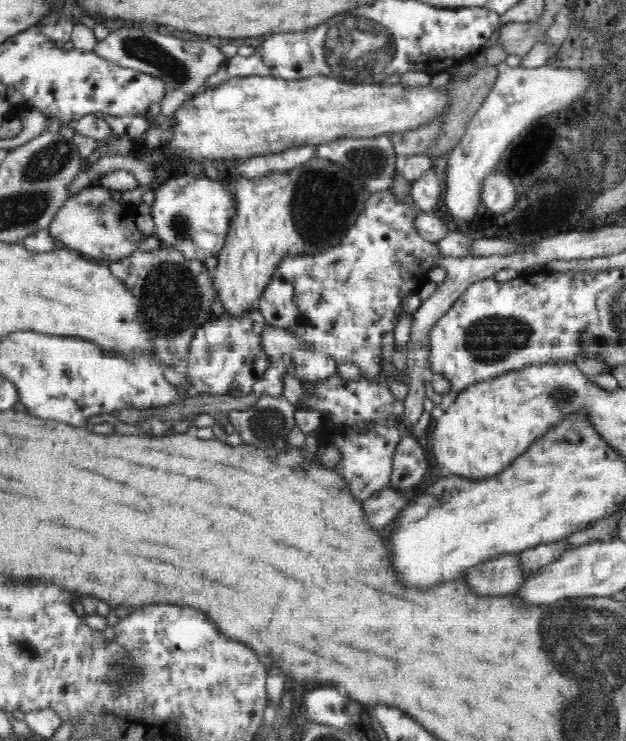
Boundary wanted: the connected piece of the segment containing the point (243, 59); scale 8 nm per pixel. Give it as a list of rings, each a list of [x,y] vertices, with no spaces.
[[[258,50],[250,56],[237,54],[229,58],[228,62],[216,74],[210,76],[201,90],[204,91],[210,87],[218,86],[229,78],[268,75],[270,75],[269,68],[264,64]]]

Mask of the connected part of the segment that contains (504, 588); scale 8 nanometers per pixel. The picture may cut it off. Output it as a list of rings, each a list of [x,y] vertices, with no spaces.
[[[519,553],[502,554],[467,569],[466,585],[470,586],[471,590],[474,590],[478,595],[504,595],[516,592],[530,574],[530,572],[523,570]]]

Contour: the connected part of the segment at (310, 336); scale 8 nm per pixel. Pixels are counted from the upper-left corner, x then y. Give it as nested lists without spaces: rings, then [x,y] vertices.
[[[389,188],[375,191],[368,197],[363,212],[353,222],[346,238],[340,241],[340,246],[324,250],[322,254],[284,258],[259,300],[259,312],[266,324],[288,329],[304,349],[325,352],[336,364],[351,362],[358,365],[368,382],[387,384],[387,377],[380,372],[380,336],[392,332],[398,318],[404,316],[404,312],[400,312],[400,302],[426,284],[428,272],[434,268],[434,258],[440,250],[436,244],[424,241],[416,230],[415,218],[420,211],[414,210],[412,201],[408,198],[408,202],[396,202]]]

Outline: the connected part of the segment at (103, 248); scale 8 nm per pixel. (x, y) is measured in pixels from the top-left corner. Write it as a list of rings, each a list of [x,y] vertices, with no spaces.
[[[91,185],[73,194],[55,212],[49,224],[50,235],[60,246],[72,249],[84,257],[95,261],[116,261],[130,257],[136,252],[149,252],[162,246],[162,242],[153,236],[144,236],[134,226],[134,216],[138,214],[137,206],[124,208],[124,204],[116,202],[110,196],[111,190],[102,185]]]

